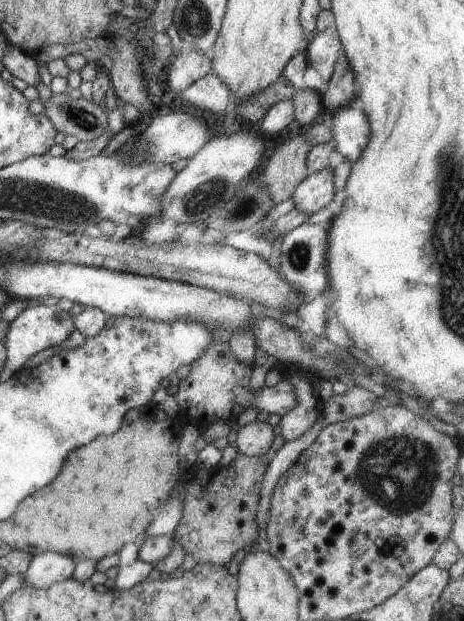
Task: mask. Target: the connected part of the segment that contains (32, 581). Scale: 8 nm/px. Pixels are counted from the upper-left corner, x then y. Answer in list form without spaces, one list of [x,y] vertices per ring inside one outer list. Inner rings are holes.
[[[46,551],[36,553],[26,570],[25,584],[22,587],[46,588],[73,576],[75,558],[70,555]]]

